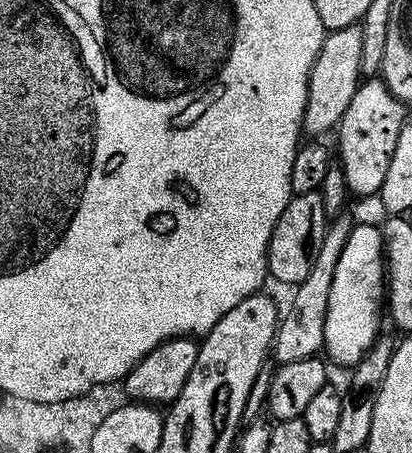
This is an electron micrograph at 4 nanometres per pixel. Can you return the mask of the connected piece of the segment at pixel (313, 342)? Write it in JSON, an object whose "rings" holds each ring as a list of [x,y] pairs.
{"rings":[[[343,214],[327,227],[320,254],[316,254],[316,262],[312,270],[308,270],[308,278],[304,278],[293,289],[294,301],[287,312],[285,309],[272,345],[272,356],[278,364],[296,362],[309,356],[317,357],[323,351],[326,342],[324,318],[328,310],[328,290],[332,290],[332,274],[336,274],[336,262],[340,262],[340,254],[344,250],[346,239],[350,237],[352,220],[348,217],[349,215]]]}

